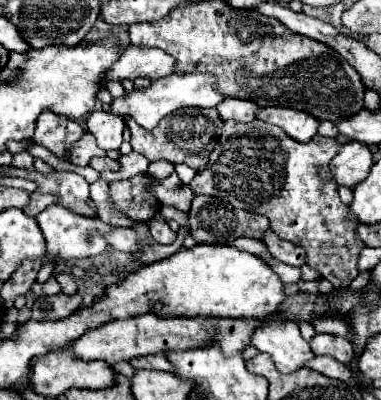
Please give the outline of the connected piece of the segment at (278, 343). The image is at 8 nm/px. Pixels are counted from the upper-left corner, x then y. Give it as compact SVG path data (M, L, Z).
M271 322L253 334L251 344L259 352L269 354L283 374L297 372L315 358L309 342L301 338L297 324Z

